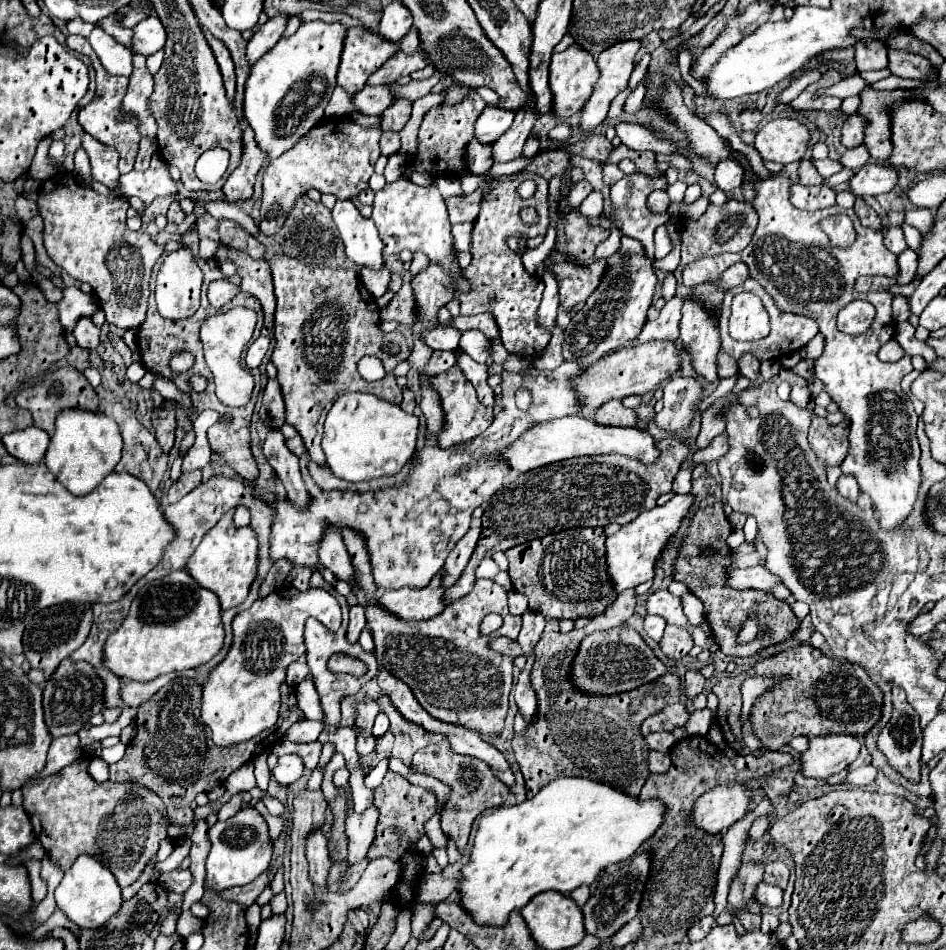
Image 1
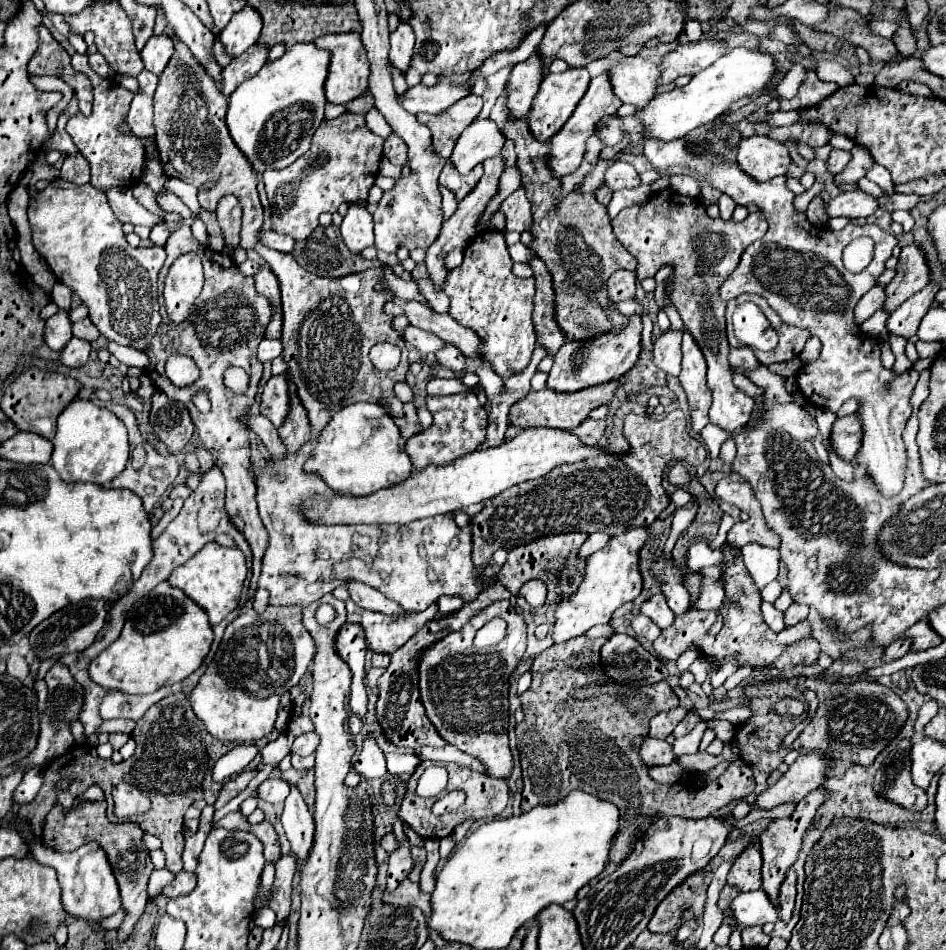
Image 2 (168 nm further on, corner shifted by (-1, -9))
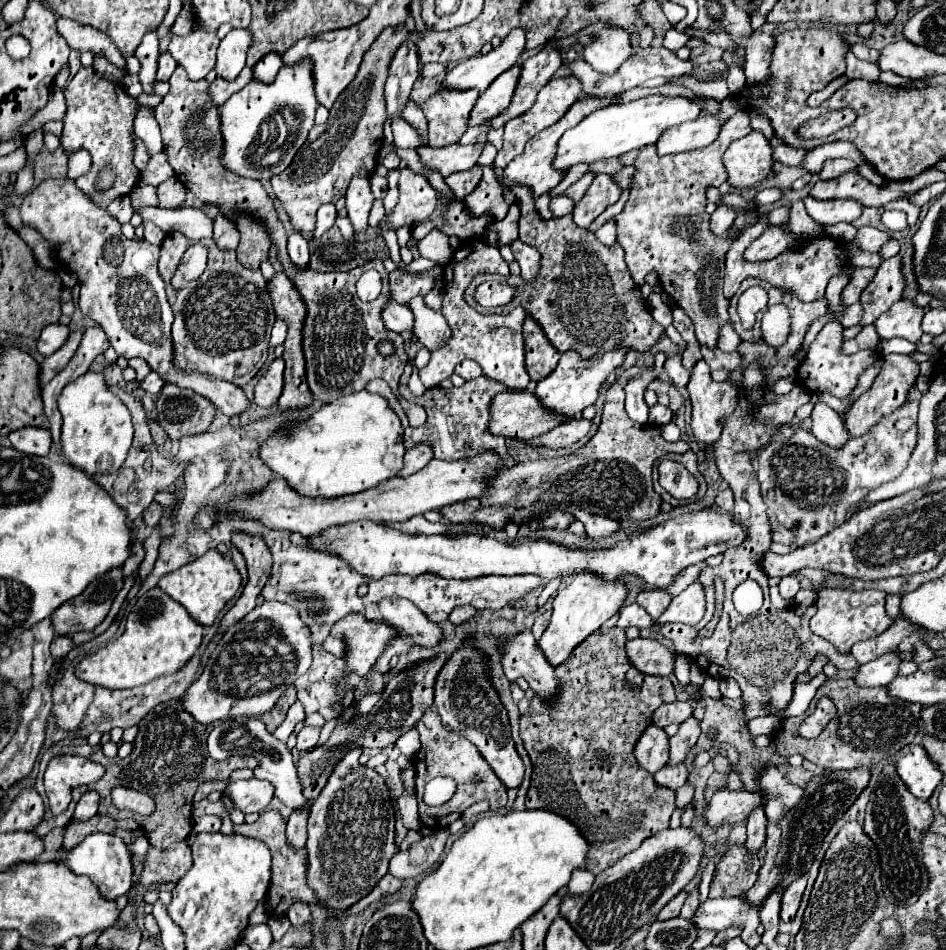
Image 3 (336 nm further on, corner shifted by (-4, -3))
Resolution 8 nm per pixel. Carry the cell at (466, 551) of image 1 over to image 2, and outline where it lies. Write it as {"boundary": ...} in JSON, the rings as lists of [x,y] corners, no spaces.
{"boundary":[[[443,596],[443,598],[437,602],[437,606],[439,606],[439,614],[441,614],[441,616],[449,616],[449,614],[457,612],[457,610],[463,606],[463,600],[457,598],[457,596]]]}

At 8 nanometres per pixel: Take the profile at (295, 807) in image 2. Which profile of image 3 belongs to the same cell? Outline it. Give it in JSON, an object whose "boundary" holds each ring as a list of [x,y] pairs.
{"boundary":[[[224,720],[220,722],[208,736],[208,752],[214,760],[224,760],[228,756],[238,756],[238,754],[252,754],[258,758],[258,768],[256,768],[256,778],[264,778],[276,786],[274,796],[280,798],[286,806],[294,810],[304,810],[308,806],[308,800],[302,794],[300,778],[296,774],[296,766],[292,762],[292,754],[286,748],[286,744],[278,742],[260,720]]]}

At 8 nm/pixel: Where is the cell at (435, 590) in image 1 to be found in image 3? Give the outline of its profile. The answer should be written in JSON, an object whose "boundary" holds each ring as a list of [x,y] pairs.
{"boundary":[[[348,614],[332,626],[332,636],[342,638],[348,644],[346,670],[364,676],[384,654],[384,646],[396,638],[398,630],[384,620],[368,620],[364,614]]]}

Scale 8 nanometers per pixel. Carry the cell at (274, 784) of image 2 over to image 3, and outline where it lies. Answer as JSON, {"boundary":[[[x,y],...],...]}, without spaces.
{"boundary":[[[260,778],[236,780],[226,788],[226,794],[234,800],[236,808],[240,808],[244,814],[262,812],[274,798],[274,786]]]}

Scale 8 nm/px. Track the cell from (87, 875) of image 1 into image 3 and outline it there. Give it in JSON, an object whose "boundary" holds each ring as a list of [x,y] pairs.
{"boundary":[[[94,832],[94,834],[86,836],[74,848],[58,850],[58,854],[60,854],[60,862],[66,864],[72,872],[86,874],[92,880],[92,884],[96,884],[102,898],[116,900],[116,898],[128,894],[128,890],[132,886],[132,858],[130,858],[128,846],[124,844],[122,838],[104,834],[104,832]]]}

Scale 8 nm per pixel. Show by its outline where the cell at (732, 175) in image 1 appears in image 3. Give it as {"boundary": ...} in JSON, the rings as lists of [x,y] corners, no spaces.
{"boundary":[[[718,206],[712,212],[712,230],[716,230],[716,234],[724,234],[736,220],[736,208],[732,206]]]}

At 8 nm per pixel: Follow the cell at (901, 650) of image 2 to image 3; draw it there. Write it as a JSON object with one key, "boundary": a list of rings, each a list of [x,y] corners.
{"boundary":[[[886,652],[868,664],[862,664],[854,680],[860,686],[888,686],[898,676],[900,662],[898,652]]]}

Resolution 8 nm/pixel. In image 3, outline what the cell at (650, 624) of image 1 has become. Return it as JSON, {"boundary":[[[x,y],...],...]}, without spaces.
{"boundary":[[[636,602],[632,604],[626,604],[622,610],[620,610],[620,620],[618,624],[620,628],[626,628],[626,626],[636,626],[640,630],[652,630],[654,628],[654,620],[650,618],[648,612],[644,612]]]}

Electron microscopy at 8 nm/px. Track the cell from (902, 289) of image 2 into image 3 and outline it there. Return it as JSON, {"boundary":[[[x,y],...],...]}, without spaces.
{"boundary":[[[896,254],[892,258],[886,258],[880,264],[874,280],[862,292],[860,302],[864,306],[864,318],[860,324],[872,324],[880,314],[884,314],[894,302],[902,298],[904,288],[906,280],[902,274],[902,256]]]}

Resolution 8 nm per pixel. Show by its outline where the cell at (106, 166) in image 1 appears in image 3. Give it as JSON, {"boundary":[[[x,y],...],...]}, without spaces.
{"boundary":[[[144,206],[136,210],[144,222],[154,222],[164,232],[180,230],[188,240],[200,242],[212,238],[212,220],[198,208],[158,208],[158,206]]]}

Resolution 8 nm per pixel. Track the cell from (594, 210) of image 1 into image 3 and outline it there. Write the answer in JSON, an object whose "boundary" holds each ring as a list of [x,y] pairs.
{"boundary":[[[588,171],[576,183],[565,190],[563,194],[572,198],[572,200],[574,200],[574,205],[576,205],[582,199],[582,196],[584,196],[594,178],[595,174]]]}

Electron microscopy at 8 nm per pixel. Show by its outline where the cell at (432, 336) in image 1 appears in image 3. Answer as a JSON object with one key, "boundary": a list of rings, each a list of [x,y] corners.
{"boundary":[[[390,302],[384,308],[384,324],[394,332],[412,330],[412,310],[398,302]]]}

